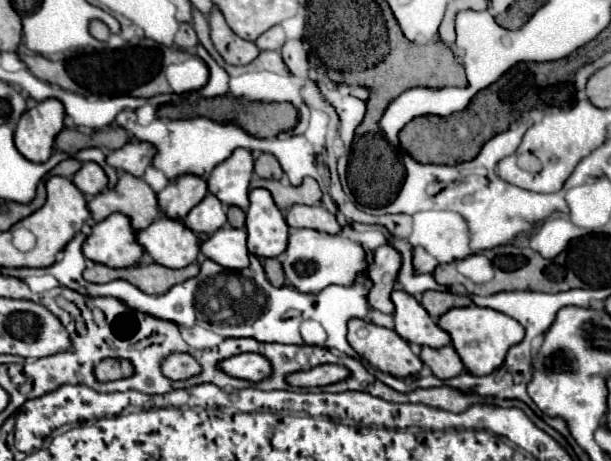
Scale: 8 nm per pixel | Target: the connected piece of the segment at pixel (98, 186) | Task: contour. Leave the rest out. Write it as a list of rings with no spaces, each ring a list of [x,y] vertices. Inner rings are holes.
[[[85,162],[81,166],[81,170],[73,176],[73,182],[83,194],[95,196],[95,194],[99,194],[99,192],[103,192],[107,188],[109,180],[107,180],[107,174],[103,172],[103,168],[99,164]]]

